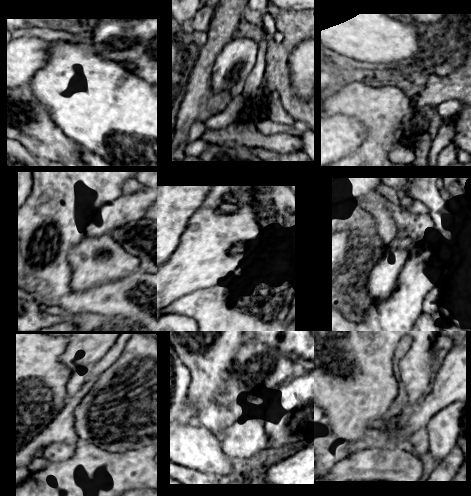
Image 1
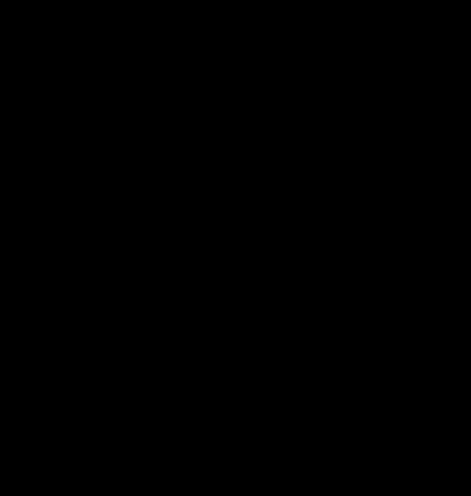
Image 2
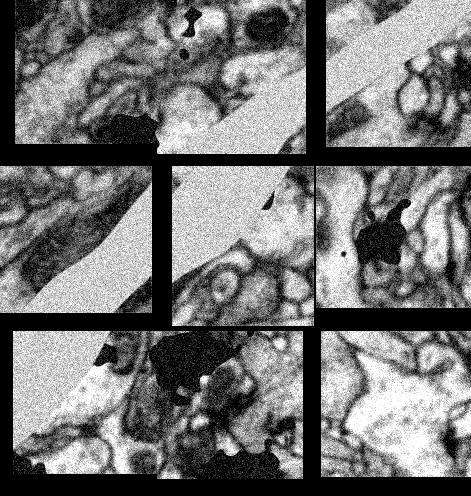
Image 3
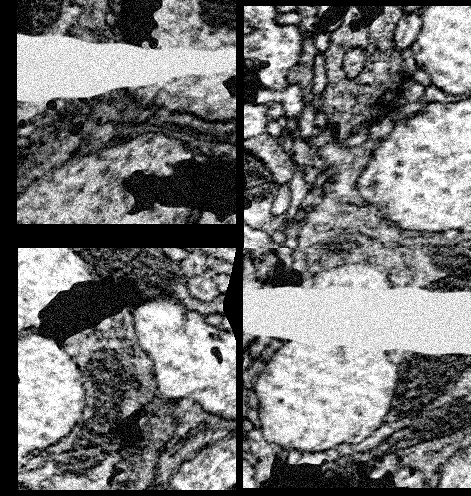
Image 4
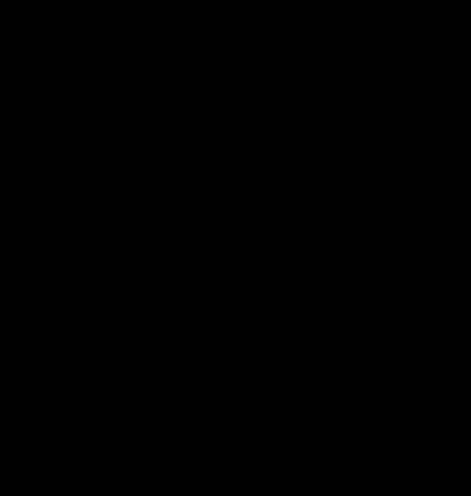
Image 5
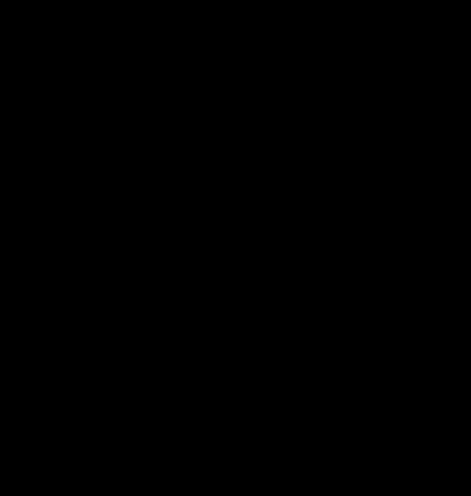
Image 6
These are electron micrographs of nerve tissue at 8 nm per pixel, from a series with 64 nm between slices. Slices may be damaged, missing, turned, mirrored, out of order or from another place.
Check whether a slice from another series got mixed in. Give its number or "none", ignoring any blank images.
4

